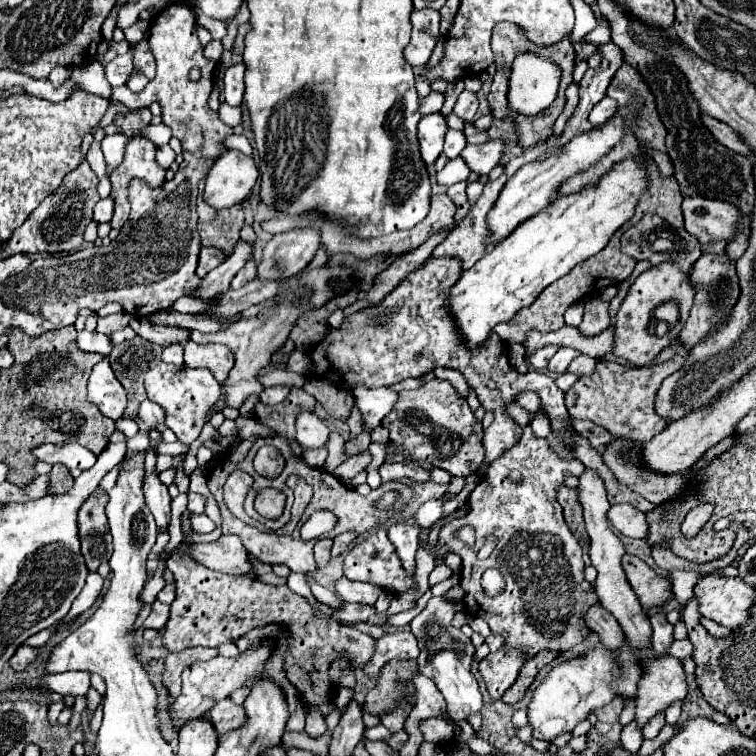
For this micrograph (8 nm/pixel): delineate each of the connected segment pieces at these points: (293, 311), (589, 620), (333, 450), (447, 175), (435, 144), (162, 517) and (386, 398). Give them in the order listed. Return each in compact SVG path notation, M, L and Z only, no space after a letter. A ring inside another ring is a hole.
M279 301L279 309L267 315L257 315L257 317L249 317L249 319L241 319L231 323L225 331L217 331L217 333L199 333L197 330L189 330L190 337L197 343L223 343L227 347L233 349L235 353L235 367L229 373L227 381L225 381L225 395L227 395L227 405L239 409L245 399L249 395L259 395L263 391L263 385L257 383L257 371L265 365L269 365L271 355L281 349L281 345L285 343L293 323L297 321L297 317L301 315L301 309L297 307L297 303L289 303L289 301Z
M599 599L587 609L585 623L587 623L587 627L591 627L593 631L599 633L599 639L607 649L619 649L621 647L621 643L623 643L621 627L617 625L617 619L607 609L603 609Z
M331 433L331 435L329 435L327 451L329 451L329 457L327 457L323 469L327 469L329 473L333 473L333 471L347 459L347 453L345 453L343 449L339 449L339 433Z
M455 157L455 159L451 159L451 161L437 173L437 183L451 187L451 185L455 185L455 183L459 183L459 181L467 181L469 173L471 173L471 171L467 169L465 161L461 161L461 157Z
M441 113L425 115L419 121L419 147L421 147L421 159L425 165L433 165L435 159L443 153L443 139L445 139L447 123Z
M147 451L145 455L145 503L151 509L151 513L155 515L155 521L159 525L159 529L167 529L169 521L171 521L171 497L167 491L167 485L161 483L159 479L159 471L155 467L157 463L157 453L155 451Z
M357 387L353 391L357 405L363 413L363 421L367 429L375 429L381 425L381 417L389 415L389 409L393 409L393 403L397 403L399 393L391 387L377 387L377 389L365 389Z

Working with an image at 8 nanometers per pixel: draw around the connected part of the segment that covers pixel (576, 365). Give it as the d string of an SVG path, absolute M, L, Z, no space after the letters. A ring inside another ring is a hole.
M581 355L581 357L577 357L577 359L571 361L571 365L569 365L567 371L569 373L575 373L579 377L587 377L589 373L593 373L595 365L597 365L597 359L593 359L589 355Z

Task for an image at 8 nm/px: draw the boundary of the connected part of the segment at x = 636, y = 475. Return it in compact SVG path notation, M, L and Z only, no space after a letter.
M619 437L605 445L605 451L601 453L601 457L603 457L605 465L611 469L611 473L617 477L619 483L627 485L629 489L633 489L635 493L639 493L641 497L651 501L653 505L659 505L671 497L677 497L683 491L683 487L687 485L687 479L679 473L661 477L661 473L653 473L653 469L645 469L645 461L641 461L641 447L643 445L637 445L637 441L621 441L621 437Z

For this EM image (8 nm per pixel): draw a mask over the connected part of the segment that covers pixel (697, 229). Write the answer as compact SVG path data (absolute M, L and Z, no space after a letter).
M705 197L683 199L685 229L699 239L699 243L731 241L741 221L741 211L735 205Z

